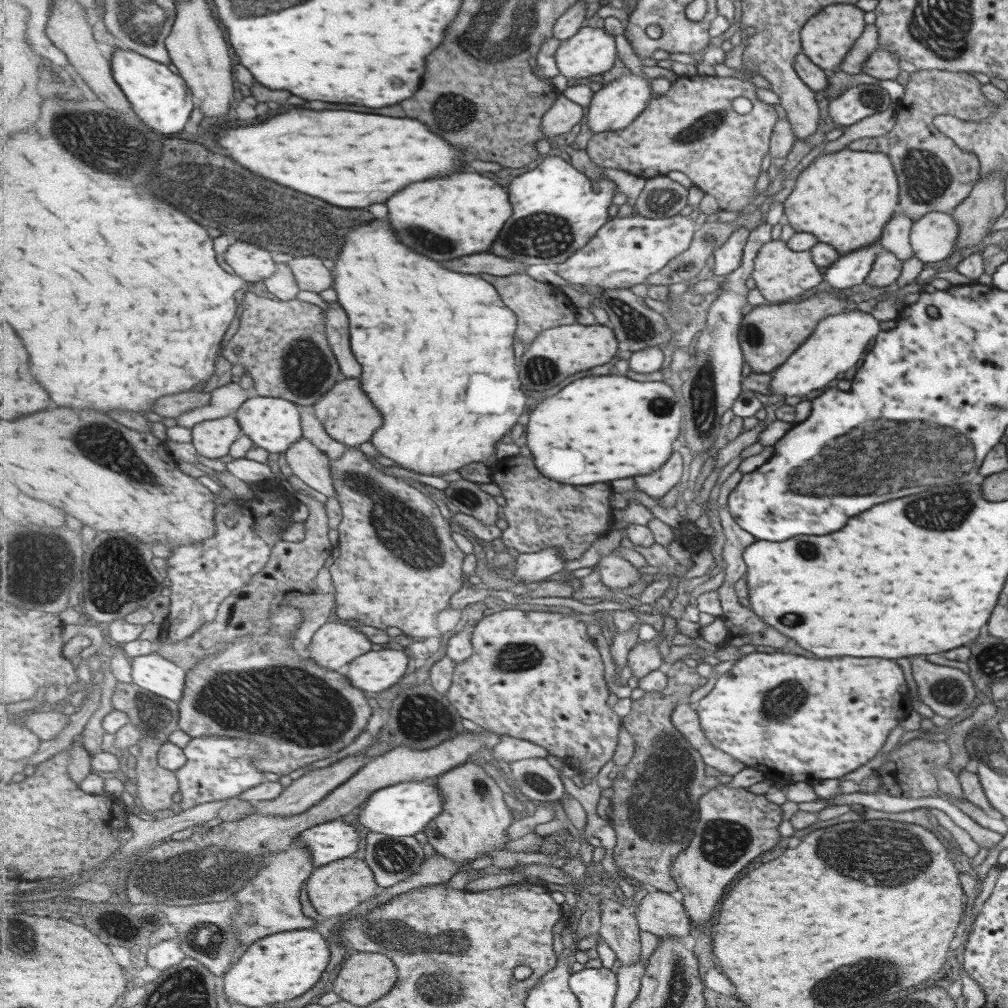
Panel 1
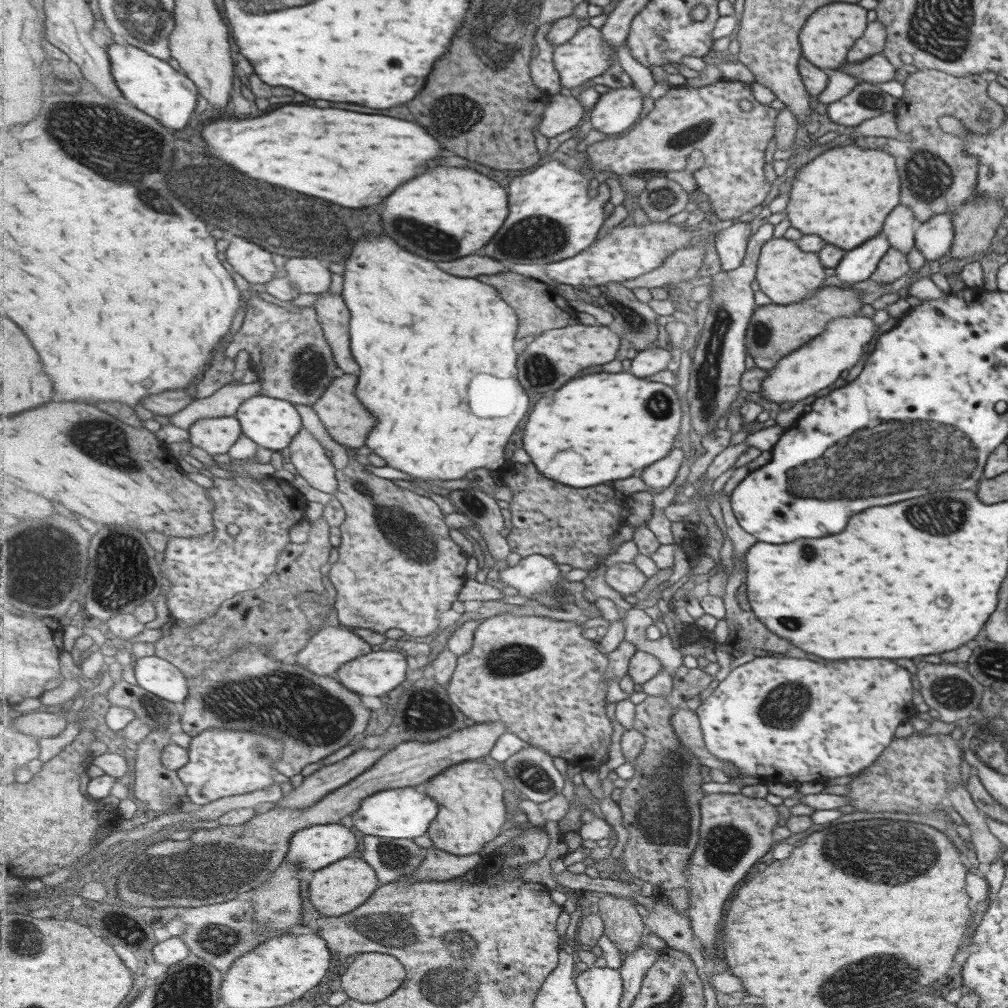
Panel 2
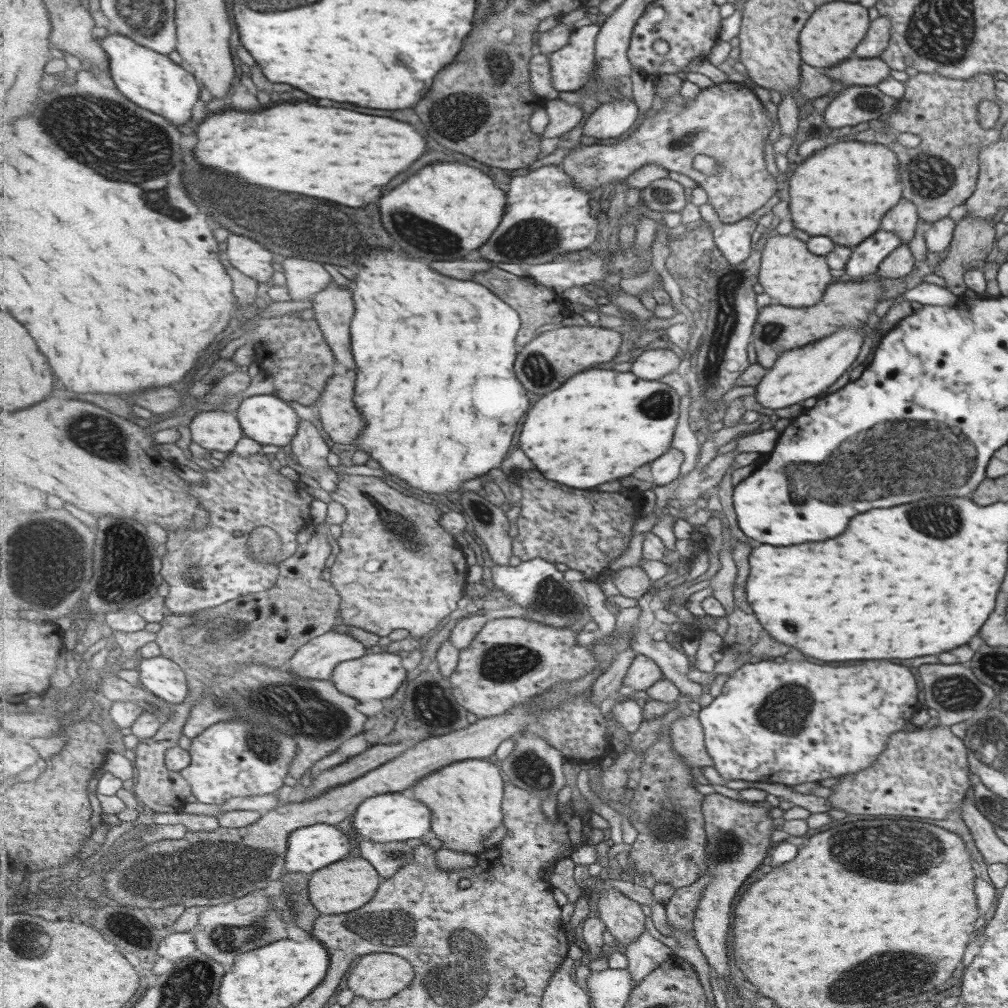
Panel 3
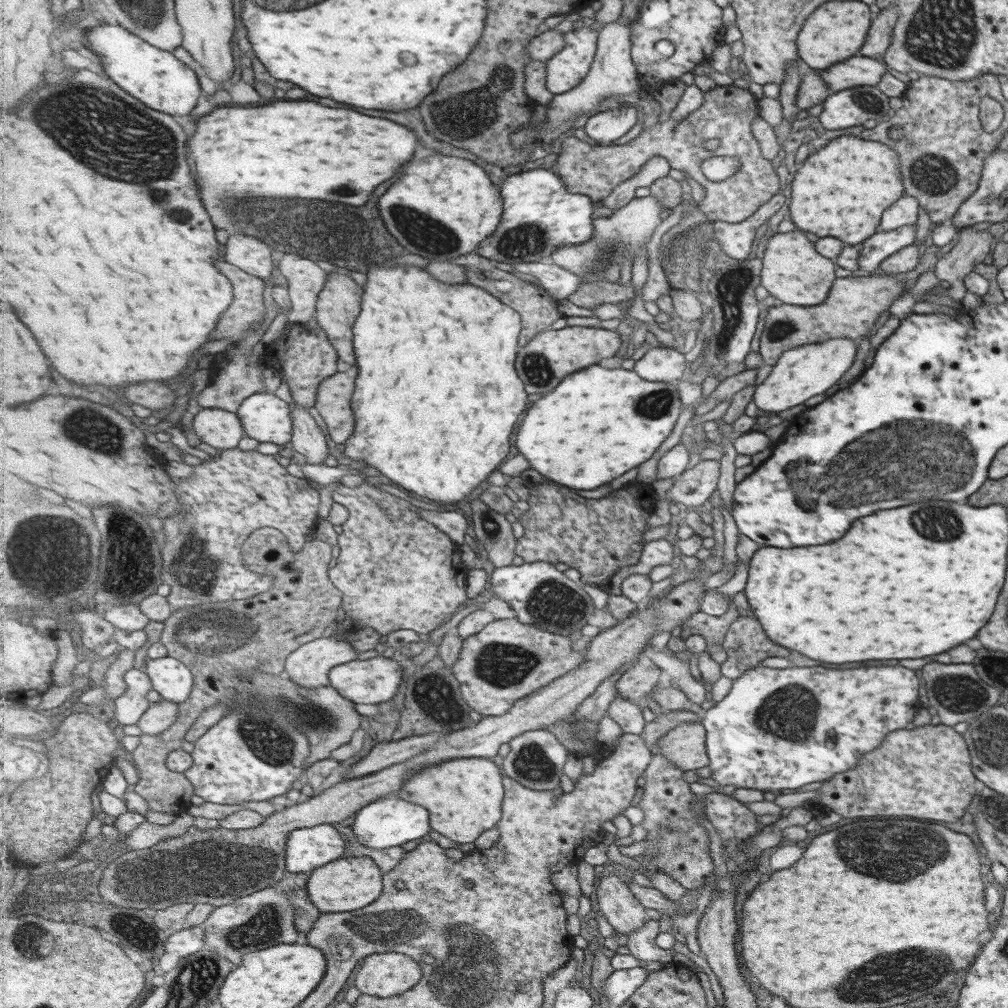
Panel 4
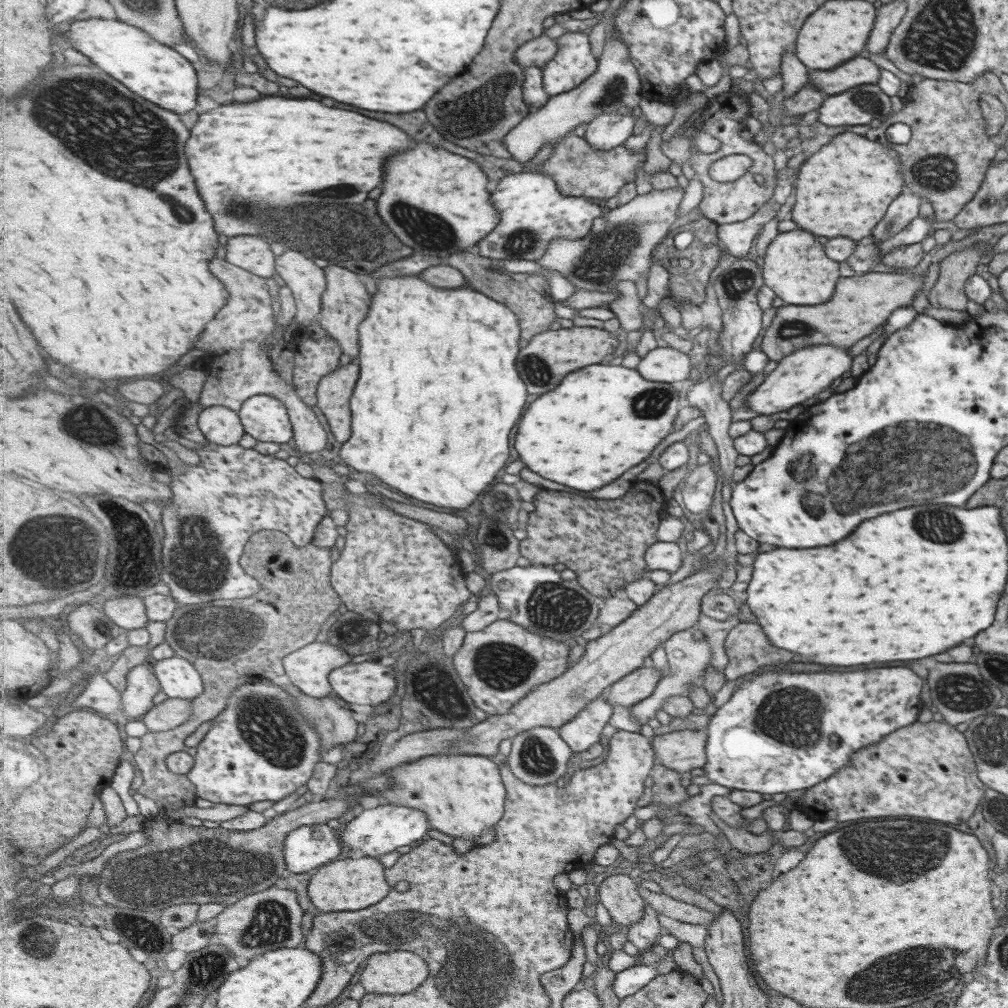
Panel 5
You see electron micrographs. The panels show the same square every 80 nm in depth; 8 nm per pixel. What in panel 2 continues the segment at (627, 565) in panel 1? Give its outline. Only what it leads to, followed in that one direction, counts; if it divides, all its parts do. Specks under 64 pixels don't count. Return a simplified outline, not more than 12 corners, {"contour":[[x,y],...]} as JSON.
{"contour":[[634,562],[607,569],[606,582],[624,596],[643,590],[648,576]]}

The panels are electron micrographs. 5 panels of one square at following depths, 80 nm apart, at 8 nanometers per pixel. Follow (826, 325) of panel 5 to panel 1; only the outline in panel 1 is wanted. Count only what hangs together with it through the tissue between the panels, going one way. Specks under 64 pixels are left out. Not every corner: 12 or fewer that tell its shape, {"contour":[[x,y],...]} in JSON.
{"contour":[[837,292],[765,303],[741,317],[743,362],[770,373],[827,316],[847,312]]}

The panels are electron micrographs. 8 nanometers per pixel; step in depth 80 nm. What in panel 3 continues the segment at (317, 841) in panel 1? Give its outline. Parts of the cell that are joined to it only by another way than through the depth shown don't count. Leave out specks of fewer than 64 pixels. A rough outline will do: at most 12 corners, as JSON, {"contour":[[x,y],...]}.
{"contour":[[332,824],[290,837],[287,872],[314,873],[345,859],[352,838]]}

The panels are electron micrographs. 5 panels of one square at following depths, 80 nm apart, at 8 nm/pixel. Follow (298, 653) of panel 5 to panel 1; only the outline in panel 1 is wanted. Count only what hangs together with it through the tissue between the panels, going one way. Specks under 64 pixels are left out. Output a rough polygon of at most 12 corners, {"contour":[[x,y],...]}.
{"contour":[[328,622],[303,655],[336,671],[371,652],[362,629]]}

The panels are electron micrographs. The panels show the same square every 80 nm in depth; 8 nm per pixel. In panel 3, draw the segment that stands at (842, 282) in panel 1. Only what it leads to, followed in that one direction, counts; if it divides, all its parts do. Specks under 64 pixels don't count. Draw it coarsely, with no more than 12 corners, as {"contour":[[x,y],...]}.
{"contour":[[874,232],[852,247],[843,268],[857,279],[873,274],[901,244],[894,232]]}

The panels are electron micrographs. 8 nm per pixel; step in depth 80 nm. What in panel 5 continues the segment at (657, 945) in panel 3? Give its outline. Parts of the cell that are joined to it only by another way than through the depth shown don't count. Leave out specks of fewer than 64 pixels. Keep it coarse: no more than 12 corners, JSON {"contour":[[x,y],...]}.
{"contour":[[659,913],[645,915],[627,931],[628,940],[647,954],[665,931]]}

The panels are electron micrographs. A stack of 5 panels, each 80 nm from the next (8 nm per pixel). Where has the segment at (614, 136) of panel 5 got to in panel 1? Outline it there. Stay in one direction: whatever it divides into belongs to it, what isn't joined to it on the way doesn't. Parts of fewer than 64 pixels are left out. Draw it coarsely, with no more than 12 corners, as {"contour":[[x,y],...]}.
{"contour":[[629,73],[588,108],[594,133],[623,130],[643,114],[651,79]]}

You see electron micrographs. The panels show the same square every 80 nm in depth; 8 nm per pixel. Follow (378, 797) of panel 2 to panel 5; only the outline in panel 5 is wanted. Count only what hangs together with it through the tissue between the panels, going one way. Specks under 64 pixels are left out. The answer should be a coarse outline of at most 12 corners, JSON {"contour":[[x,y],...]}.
{"contour":[[380,804],[339,832],[353,855],[380,856],[422,842],[419,809]]}

